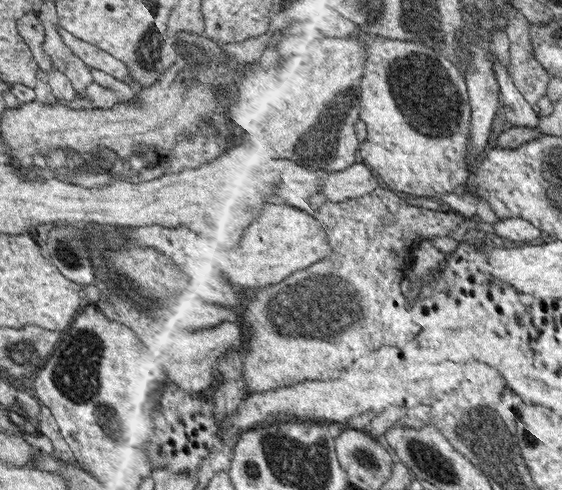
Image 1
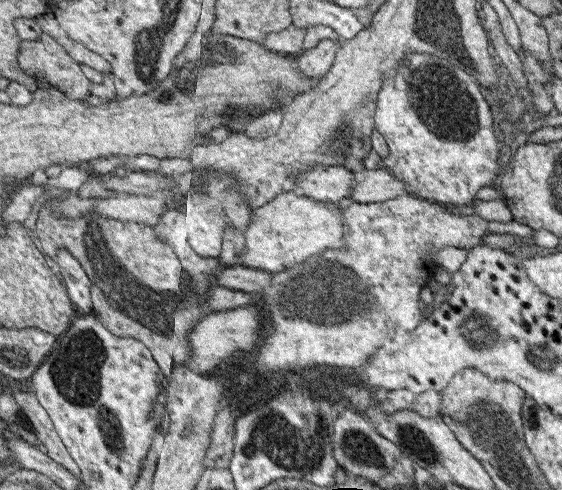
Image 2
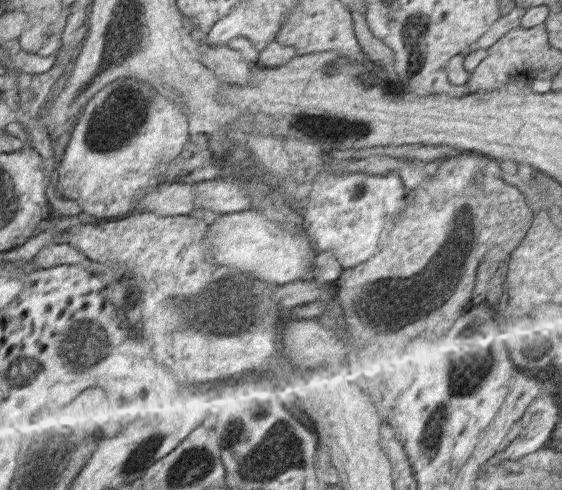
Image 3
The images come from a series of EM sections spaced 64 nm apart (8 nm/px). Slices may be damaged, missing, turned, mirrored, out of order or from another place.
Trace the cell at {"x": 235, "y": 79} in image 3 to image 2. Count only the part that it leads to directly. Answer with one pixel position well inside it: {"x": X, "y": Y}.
{"x": 315, "y": 63}

